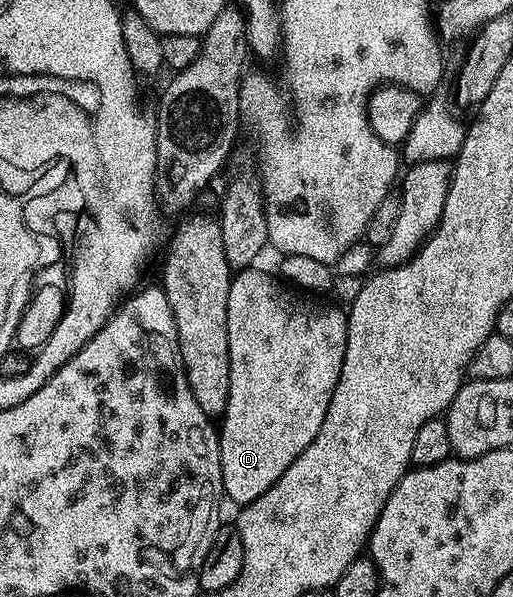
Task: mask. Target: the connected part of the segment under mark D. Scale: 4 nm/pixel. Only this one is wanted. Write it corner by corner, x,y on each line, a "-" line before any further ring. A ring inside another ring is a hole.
253,266
237,272
228,289
230,384
226,414
220,419
218,448
223,492
237,505
256,501
256,497
272,489
284,469
312,445
320,425
324,425
336,381
340,381
346,348
347,312
343,308
341,311
337,302
325,303
325,298
295,289
277,274
258,270

